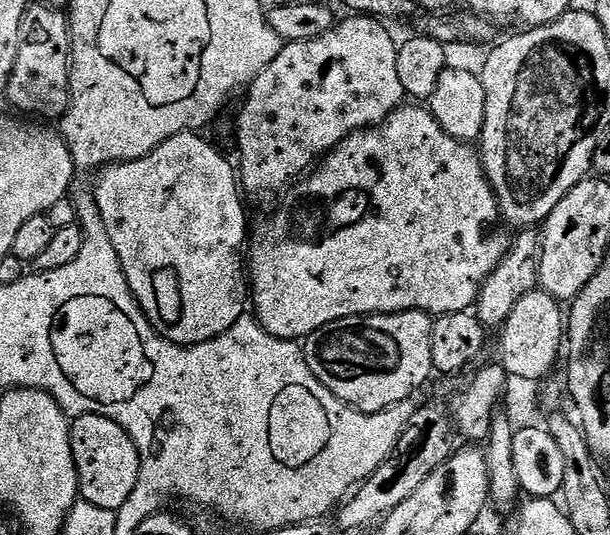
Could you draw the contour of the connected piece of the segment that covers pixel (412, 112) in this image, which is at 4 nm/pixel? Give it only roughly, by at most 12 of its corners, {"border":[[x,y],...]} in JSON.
{"border":[[403,104],[248,242],[252,314],[470,310],[508,249],[479,151]]}

